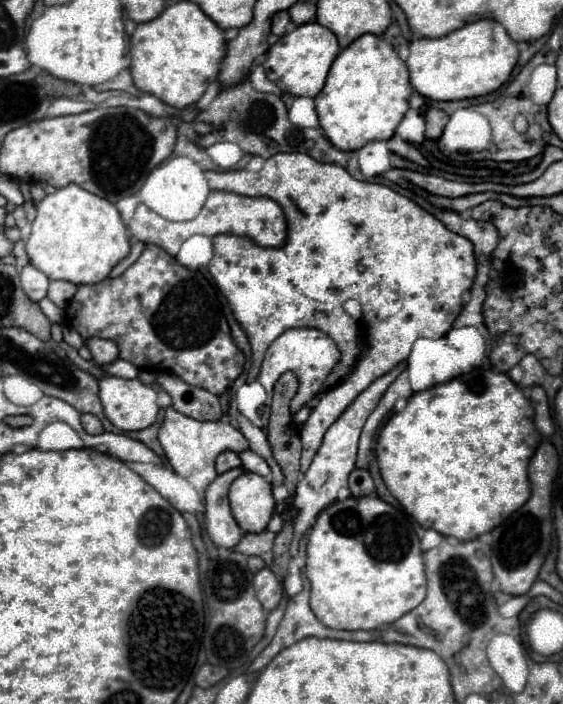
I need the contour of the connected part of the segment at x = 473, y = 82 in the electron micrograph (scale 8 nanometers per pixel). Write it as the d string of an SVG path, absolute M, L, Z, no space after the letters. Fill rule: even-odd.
M475 20L441 38L417 38L409 42L407 68L411 86L429 100L463 100L485 96L503 86L519 58L517 42L495 20Z

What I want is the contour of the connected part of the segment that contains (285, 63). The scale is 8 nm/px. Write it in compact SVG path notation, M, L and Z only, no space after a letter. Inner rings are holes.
M307 22L297 26L293 32L281 36L269 50L269 58L265 60L265 72L271 82L275 82L283 92L293 96L311 96L315 98L327 78L327 72L339 54L339 44L335 34L329 28L323 28L317 22Z

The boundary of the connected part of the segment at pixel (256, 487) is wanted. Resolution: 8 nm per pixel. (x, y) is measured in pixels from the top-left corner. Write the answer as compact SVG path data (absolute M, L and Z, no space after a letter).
M243 472L229 488L229 504L243 532L263 532L275 514L271 482L259 474Z

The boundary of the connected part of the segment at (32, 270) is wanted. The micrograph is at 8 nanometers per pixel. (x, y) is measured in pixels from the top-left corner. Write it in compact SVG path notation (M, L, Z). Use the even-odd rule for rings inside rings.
M27 264L23 270L21 270L21 286L25 290L25 294L33 300L33 302L39 302L41 298L47 296L47 288L49 288L49 278L37 270L35 266Z

